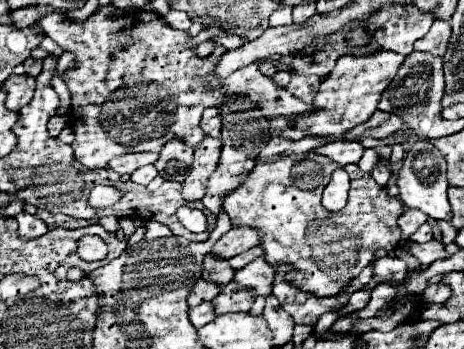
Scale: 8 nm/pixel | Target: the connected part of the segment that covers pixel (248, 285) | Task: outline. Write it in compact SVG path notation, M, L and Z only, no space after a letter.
M259 257L251 261L247 267L239 269L235 273L235 281L245 289L257 291L257 297L267 297L271 295L275 283L275 271L273 267L269 267L269 263L265 263L263 257Z

